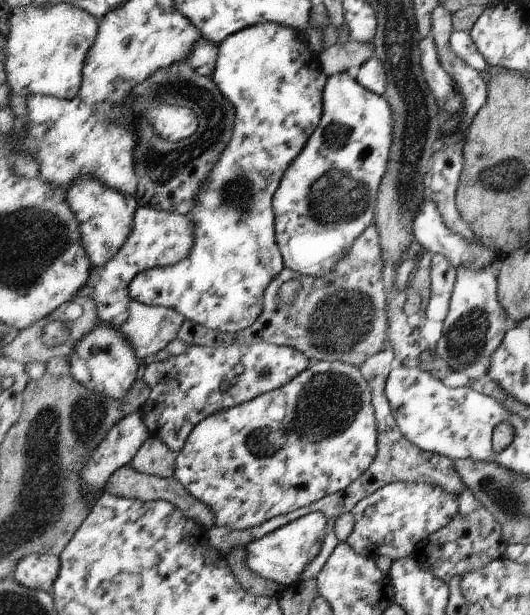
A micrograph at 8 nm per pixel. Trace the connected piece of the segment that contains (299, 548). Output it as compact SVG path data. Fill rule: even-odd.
M309 512L246 545L247 563L256 574L287 588L297 583L307 567L319 557L325 539L326 515Z

